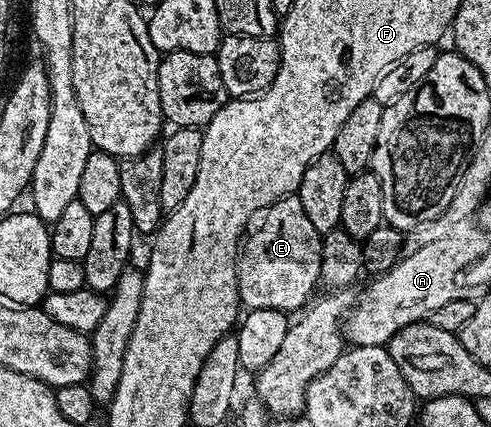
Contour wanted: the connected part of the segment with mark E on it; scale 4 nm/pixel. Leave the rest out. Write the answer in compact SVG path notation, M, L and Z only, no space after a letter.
M297 194L272 204L261 219L255 229L246 233L239 249L239 303L247 310L260 308L291 314L294 308L302 309L312 299L311 291L320 287L323 238L313 230L313 222L309 222Z

